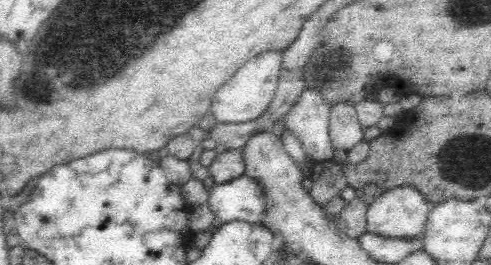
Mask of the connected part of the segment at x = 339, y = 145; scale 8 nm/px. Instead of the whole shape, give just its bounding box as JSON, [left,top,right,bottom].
[329,103,363,150]

